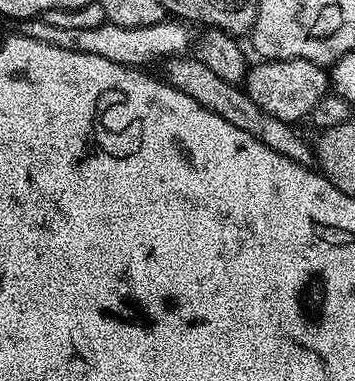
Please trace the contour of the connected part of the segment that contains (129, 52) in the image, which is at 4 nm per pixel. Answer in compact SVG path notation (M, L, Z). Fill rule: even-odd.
M30 18L20 26L21 33L36 41L58 46L62 50L73 50L75 53L96 54L106 57L108 61L127 64L129 66L148 66L155 60L167 62L174 56L183 56L189 51L194 36L188 33L189 25L176 18L165 18L162 22L154 22L154 26L114 26L105 22L93 29L63 29L51 26L42 18Z

